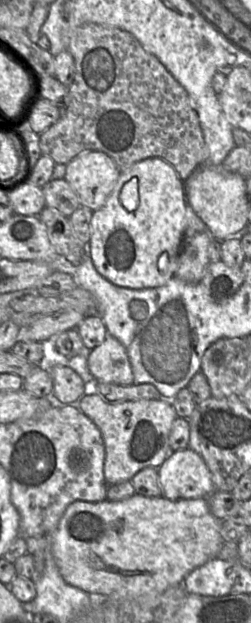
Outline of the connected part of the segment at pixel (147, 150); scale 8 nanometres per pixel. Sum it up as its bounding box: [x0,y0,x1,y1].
[39,23,209,182]

